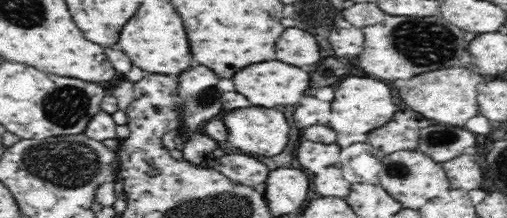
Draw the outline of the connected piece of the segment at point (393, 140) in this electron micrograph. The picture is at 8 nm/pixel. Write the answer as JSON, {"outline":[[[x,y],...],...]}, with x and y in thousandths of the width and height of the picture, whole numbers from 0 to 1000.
{"outline":[[[813,546],[797,555],[797,564],[769,555],[757,583],[726,610],[722,656],[750,683],[753,702],[821,683],[821,665],[824,665],[824,573]]]}

